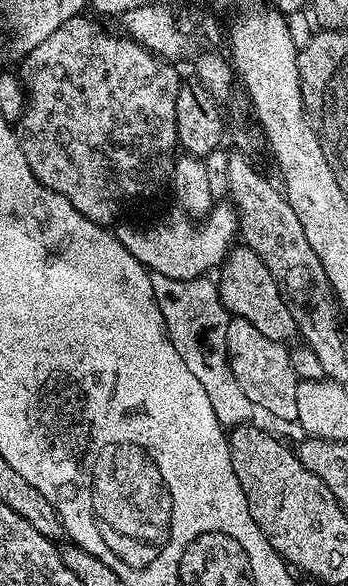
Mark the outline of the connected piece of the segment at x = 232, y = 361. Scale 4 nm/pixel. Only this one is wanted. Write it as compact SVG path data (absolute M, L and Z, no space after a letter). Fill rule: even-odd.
M233 317L227 327L226 355L229 358L230 371L239 387L249 381L249 389L244 389L243 394L247 395L254 407L281 421L297 421L299 380L291 367L289 349L282 342L267 339L267 335L263 335L263 331L256 327L251 327L251 323L241 317ZM245 357L249 357L249 369L245 369ZM245 373L249 373L249 377L245 377Z

